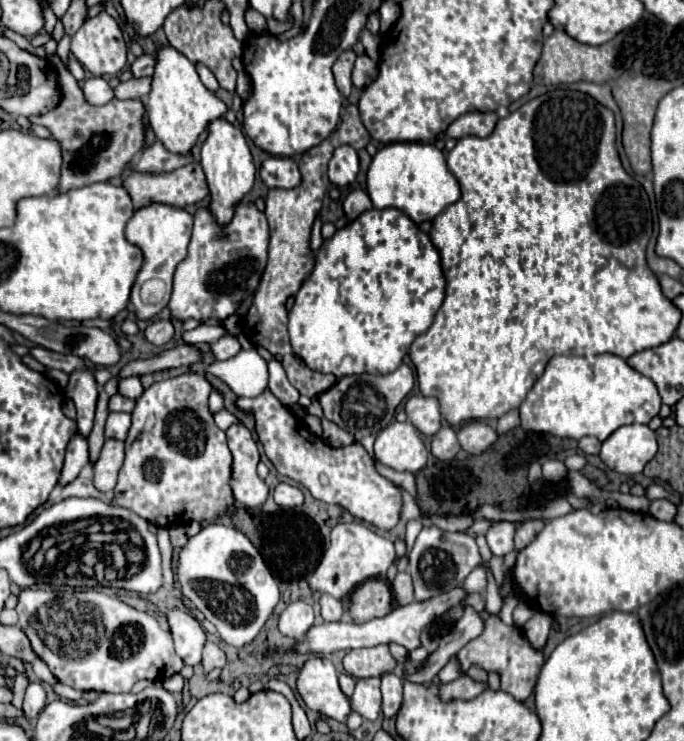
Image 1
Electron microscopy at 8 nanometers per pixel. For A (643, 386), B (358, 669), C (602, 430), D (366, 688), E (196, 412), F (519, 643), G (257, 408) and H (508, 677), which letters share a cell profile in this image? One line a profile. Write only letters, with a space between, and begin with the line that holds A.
A C
B
D
E
F H
G

